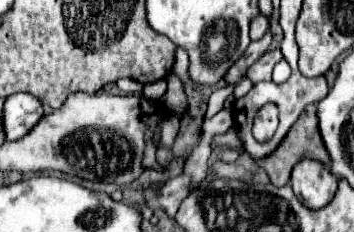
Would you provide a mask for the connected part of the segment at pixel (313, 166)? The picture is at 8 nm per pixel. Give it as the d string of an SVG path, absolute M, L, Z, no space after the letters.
M302 160L292 170L292 190L304 206L318 210L324 208L336 194L338 178L316 160Z

